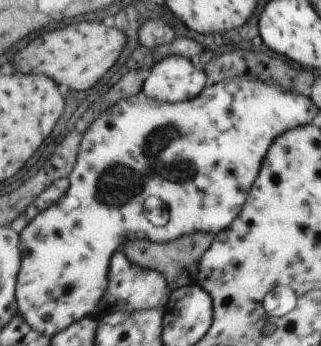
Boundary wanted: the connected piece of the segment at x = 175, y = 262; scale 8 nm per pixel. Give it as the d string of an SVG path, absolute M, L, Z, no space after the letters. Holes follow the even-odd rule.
M190 234L186 238L180 238L178 242L164 244L164 246L148 242L148 240L130 240L126 244L126 254L128 254L130 260L138 262L140 266L146 266L149 269L161 272L169 282L172 292L177 295L196 283L201 258L206 254L210 245L213 245L214 240L216 240L214 234ZM138 246L156 246L156 250L154 248L140 248L140 252L144 252L144 254L138 254Z

